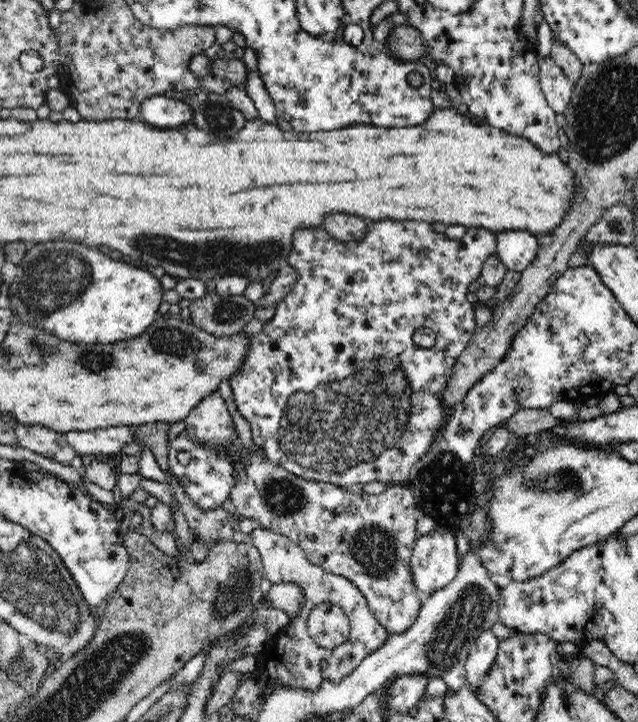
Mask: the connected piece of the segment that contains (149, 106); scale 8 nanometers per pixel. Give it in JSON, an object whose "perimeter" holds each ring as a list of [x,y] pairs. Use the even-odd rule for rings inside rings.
{"perimeter":[[[180,96],[149,97],[139,108],[138,120],[159,129],[177,129],[189,121],[195,111]]]}

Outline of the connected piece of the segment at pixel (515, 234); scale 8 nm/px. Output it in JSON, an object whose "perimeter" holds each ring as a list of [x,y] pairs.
{"perimeter":[[[507,230],[496,233],[496,257],[500,265],[522,272],[536,258],[537,236],[526,231]]]}

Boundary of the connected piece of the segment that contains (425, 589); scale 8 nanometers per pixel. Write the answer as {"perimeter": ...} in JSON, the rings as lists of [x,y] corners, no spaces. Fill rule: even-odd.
{"perimeter":[[[430,532],[416,542],[410,567],[423,599],[455,580],[459,560],[456,540],[450,532]]]}

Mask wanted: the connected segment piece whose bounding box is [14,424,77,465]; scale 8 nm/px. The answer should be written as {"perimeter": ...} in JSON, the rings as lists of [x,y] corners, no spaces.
{"perimeter":[[[20,424],[20,426],[14,425],[14,432],[21,447],[54,459],[63,465],[68,465],[77,455],[70,443],[64,439],[64,434],[51,428]]]}

